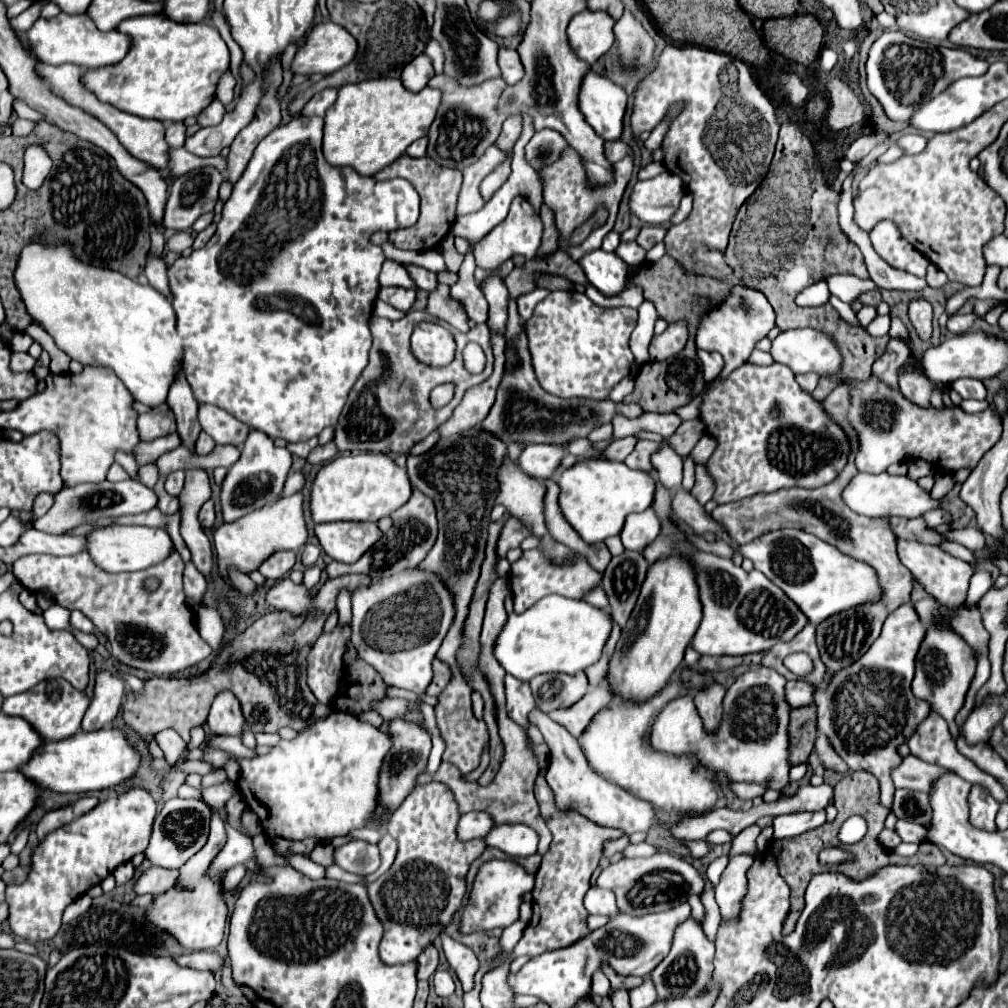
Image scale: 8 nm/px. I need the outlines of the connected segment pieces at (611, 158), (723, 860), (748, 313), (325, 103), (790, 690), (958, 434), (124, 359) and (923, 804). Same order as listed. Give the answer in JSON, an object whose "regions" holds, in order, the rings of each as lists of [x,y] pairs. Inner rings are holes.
{"regions":[[[[608,140],[608,142],[604,142],[604,150],[606,150],[606,160],[608,160],[608,162],[616,162],[616,160],[620,160],[622,156],[632,154],[630,146],[624,144],[622,140]]],[[[720,856],[718,860],[714,860],[714,862],[708,866],[706,876],[708,876],[708,880],[710,880],[714,886],[720,882],[720,874],[724,872],[726,864],[728,864],[728,856]]],[[[736,286],[736,288],[732,288],[728,300],[720,308],[716,308],[710,314],[704,316],[704,320],[700,322],[698,334],[696,334],[696,344],[702,350],[720,352],[724,356],[724,362],[726,362],[720,376],[728,376],[730,370],[748,362],[756,344],[762,338],[766,338],[768,332],[776,326],[774,318],[776,318],[776,314],[774,314],[772,306],[768,304],[768,300],[764,298],[762,292],[750,290],[750,288],[744,288],[744,286]]],[[[326,88],[326,90],[318,92],[318,94],[306,104],[306,108],[302,110],[302,114],[306,114],[306,116],[312,116],[312,114],[324,116],[326,108],[330,108],[330,106],[336,102],[336,96],[338,96],[338,90],[336,90],[336,88]]],[[[794,680],[784,686],[784,698],[790,708],[808,706],[812,702],[812,694],[814,694],[814,688],[804,680]]],[[[874,374],[866,380],[846,380],[844,384],[850,390],[850,408],[846,418],[856,430],[860,442],[860,450],[856,454],[856,468],[860,472],[886,472],[890,464],[906,462],[910,458],[922,458],[936,470],[974,470],[980,458],[1000,440],[1002,422],[992,408],[976,414],[968,414],[960,406],[922,408],[904,398],[900,390],[886,386]]],[[[28,244],[14,278],[30,316],[72,360],[112,368],[132,398],[150,408],[166,404],[168,388],[182,372],[184,340],[176,330],[176,312],[164,294],[120,272],[78,264],[66,244]]],[[[904,788],[896,790],[892,812],[896,814],[896,818],[910,820],[916,824],[926,824],[932,818],[930,796],[926,792],[914,792],[914,790],[904,790]]]]}

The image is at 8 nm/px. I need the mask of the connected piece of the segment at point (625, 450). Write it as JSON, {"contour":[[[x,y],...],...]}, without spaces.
{"contour":[[[628,436],[628,438],[622,438],[622,440],[616,440],[612,442],[608,448],[606,448],[606,456],[610,460],[618,460],[618,462],[624,462],[624,458],[634,450],[638,438],[636,436]]]}

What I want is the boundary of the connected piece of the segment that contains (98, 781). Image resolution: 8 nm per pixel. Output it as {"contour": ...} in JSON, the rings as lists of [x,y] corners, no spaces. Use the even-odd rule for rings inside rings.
{"contour":[[[106,726],[98,732],[76,732],[74,736],[58,742],[44,742],[36,748],[20,772],[42,790],[80,794],[120,784],[136,772],[138,762],[138,752],[128,744],[124,734],[112,726]]]}

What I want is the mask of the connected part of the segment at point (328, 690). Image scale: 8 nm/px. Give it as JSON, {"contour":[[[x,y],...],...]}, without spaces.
{"contour":[[[336,624],[332,632],[322,632],[308,654],[308,688],[322,704],[330,704],[342,676],[342,656],[350,642],[350,626]]]}

